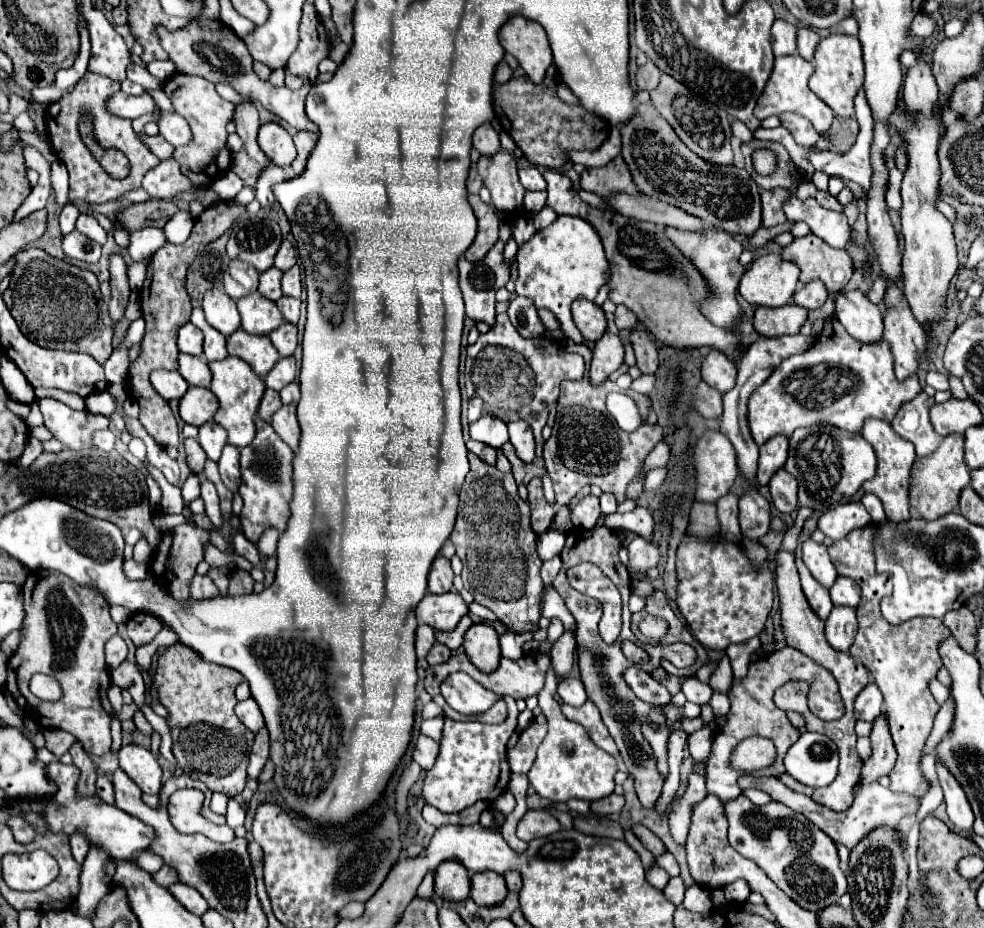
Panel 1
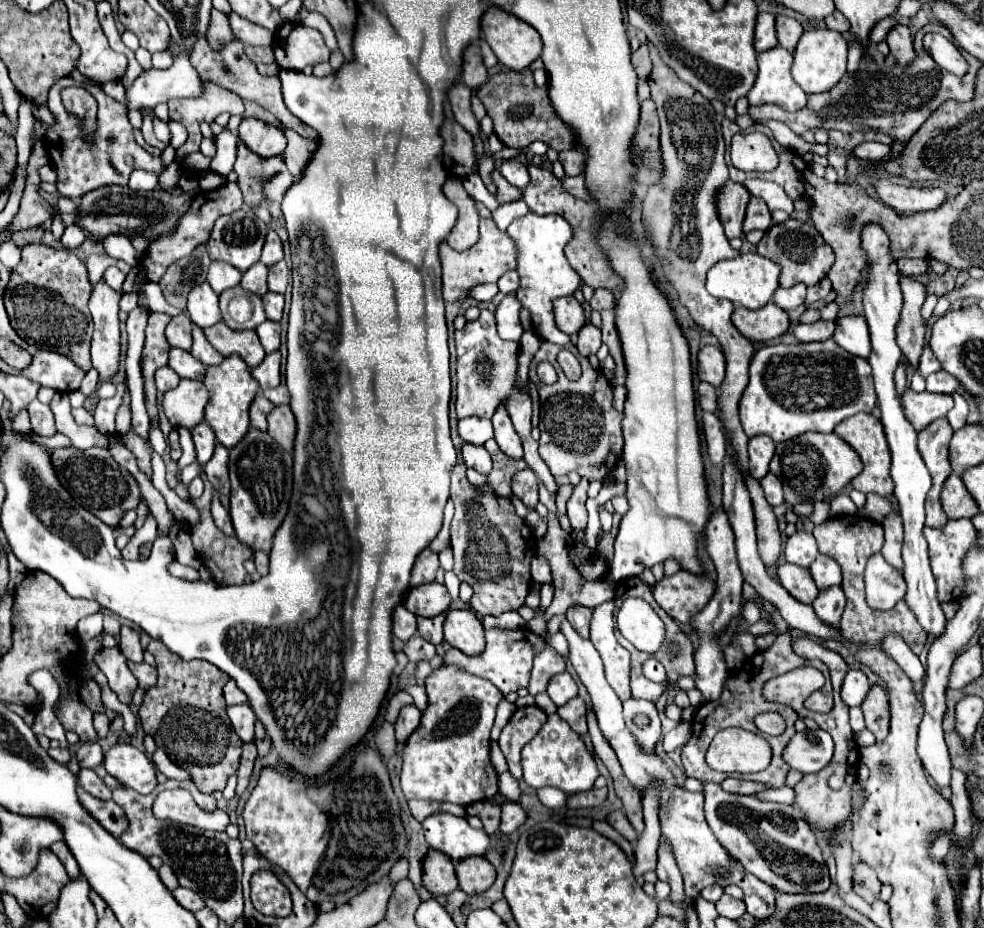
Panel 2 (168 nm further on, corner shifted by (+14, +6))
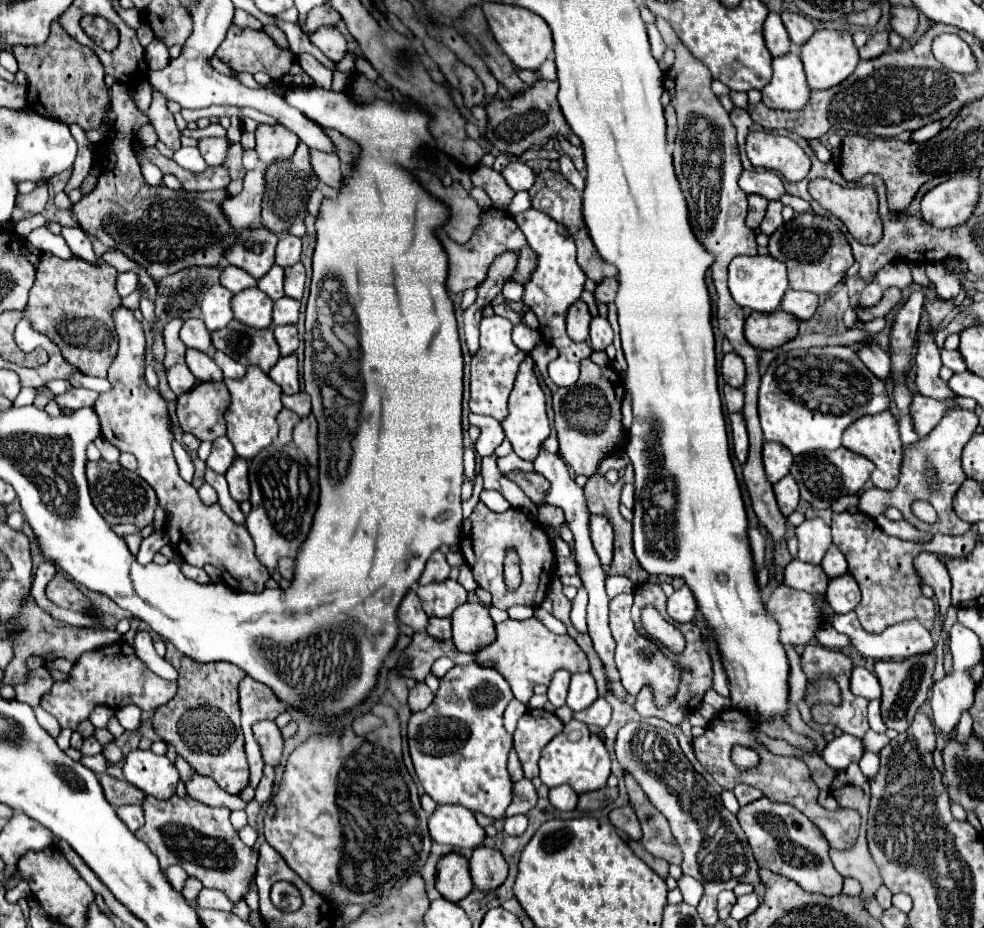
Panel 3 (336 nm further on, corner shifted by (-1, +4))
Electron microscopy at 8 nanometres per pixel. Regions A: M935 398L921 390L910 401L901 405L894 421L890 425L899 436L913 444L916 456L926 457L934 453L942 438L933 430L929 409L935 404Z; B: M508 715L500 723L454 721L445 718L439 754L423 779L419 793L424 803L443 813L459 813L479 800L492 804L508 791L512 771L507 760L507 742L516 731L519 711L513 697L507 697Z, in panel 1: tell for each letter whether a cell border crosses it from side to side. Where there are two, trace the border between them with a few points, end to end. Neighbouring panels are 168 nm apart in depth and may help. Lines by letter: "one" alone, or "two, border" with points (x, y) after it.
A: one
B: one

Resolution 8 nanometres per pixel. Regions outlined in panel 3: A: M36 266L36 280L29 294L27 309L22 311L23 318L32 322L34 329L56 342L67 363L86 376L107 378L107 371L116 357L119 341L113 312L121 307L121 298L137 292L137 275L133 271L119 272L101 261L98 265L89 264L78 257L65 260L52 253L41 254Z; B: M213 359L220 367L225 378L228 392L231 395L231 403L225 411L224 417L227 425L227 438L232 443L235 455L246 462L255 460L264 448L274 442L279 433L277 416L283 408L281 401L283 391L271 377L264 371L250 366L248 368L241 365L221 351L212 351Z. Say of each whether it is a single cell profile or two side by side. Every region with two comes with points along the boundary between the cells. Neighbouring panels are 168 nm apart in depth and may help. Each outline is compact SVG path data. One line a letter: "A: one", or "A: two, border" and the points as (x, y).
A: two, border (118, 271), (114, 285), (117, 294), (121, 297)
B: two, border (247, 368), (241, 379), (225, 380)

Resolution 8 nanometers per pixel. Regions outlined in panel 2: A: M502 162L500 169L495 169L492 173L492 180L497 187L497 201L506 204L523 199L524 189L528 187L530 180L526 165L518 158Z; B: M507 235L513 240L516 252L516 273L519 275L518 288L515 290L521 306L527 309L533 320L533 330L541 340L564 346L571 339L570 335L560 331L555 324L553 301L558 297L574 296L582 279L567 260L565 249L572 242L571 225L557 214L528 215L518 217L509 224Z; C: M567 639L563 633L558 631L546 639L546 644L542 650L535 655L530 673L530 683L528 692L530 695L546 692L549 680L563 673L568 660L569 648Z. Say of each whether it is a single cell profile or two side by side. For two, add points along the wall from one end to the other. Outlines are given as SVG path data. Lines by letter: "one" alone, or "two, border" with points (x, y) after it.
A: two, border (500, 169), (500, 173), (511, 184), (523, 190)
B: one
C: two, border (546, 643), (548, 642), (567, 659)

